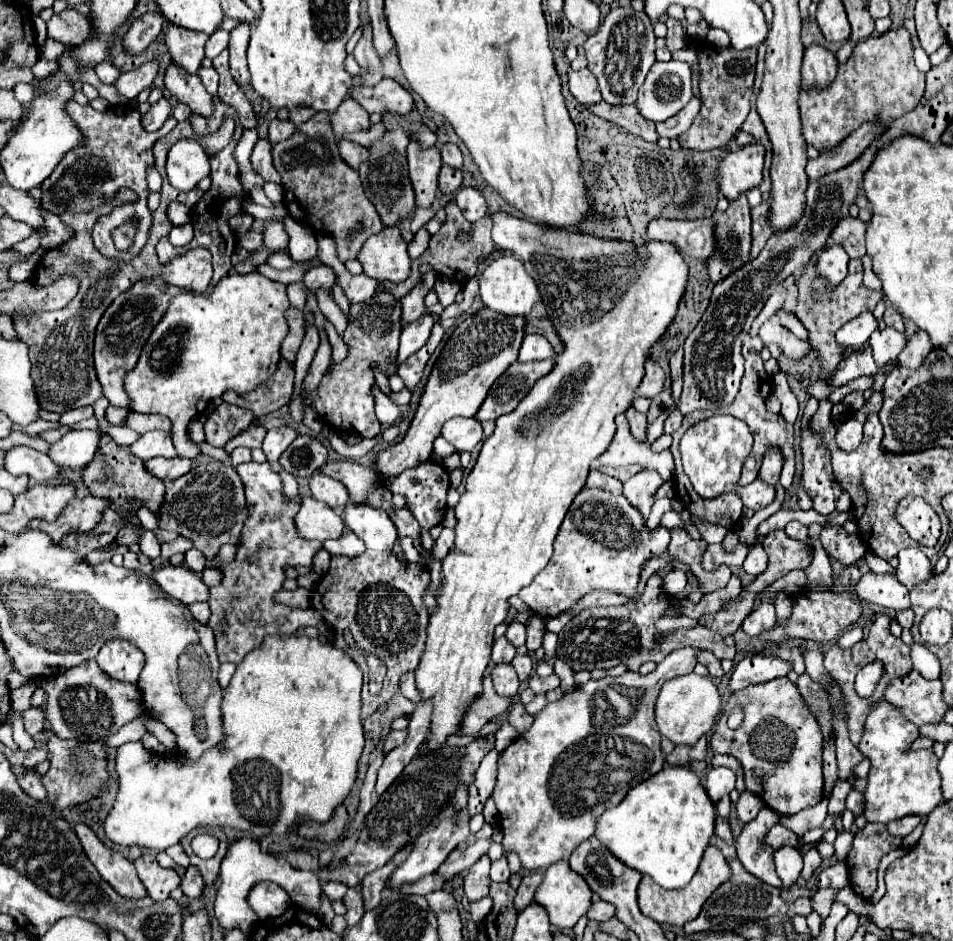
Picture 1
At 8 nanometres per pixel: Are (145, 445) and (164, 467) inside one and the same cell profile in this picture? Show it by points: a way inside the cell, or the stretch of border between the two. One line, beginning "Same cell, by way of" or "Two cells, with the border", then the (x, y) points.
Two cells, with the border (144, 461), (150, 460), (150, 458), (175, 458), (178, 456)

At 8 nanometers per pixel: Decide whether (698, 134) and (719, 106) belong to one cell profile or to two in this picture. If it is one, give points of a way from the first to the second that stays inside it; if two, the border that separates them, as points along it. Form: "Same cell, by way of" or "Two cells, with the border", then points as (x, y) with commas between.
Same cell, by way of (715, 125)

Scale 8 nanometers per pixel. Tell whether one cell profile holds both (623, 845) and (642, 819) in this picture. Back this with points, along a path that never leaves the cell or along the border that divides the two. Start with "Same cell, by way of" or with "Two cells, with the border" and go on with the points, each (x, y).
Same cell, by way of (633, 832)

